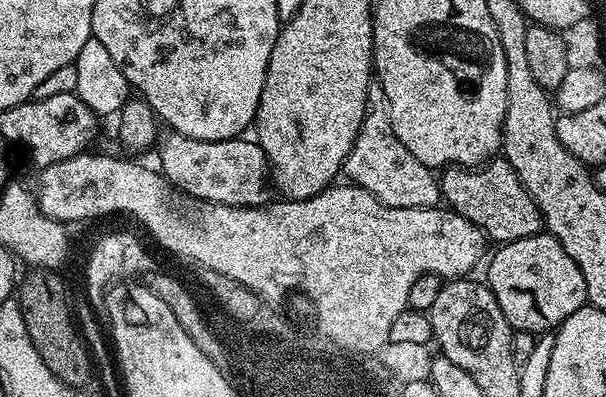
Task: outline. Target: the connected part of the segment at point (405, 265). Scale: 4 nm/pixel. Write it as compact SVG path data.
M86 151L80 153L78 157L68 157L62 161L55 162L53 165L46 165L40 170L41 178L37 181L37 189L35 185L35 196L37 198L37 206L48 217L62 223L70 223L69 221L85 221L88 217L105 217L108 213L126 213L127 216L134 217L137 221L142 221L145 224L146 231L167 252L174 253L177 257L190 257L191 260L198 261L198 266L201 269L219 271L223 275L227 275L231 279L243 283L243 287L257 292L263 299L269 302L280 303L279 301L283 300L292 289L298 289L299 292L306 293L309 296L310 303L313 304L314 311L317 312L317 320L315 320L316 327L323 328L328 336L333 337L334 341L340 341L343 345L348 345L349 348L381 350L384 347L389 339L391 323L399 316L399 311L409 308L411 287L415 284L415 279L419 279L419 275L434 273L436 277L442 279L461 279L466 275L472 274L469 272L476 267L477 260L481 256L483 256L482 258L486 256L485 245L487 246L487 238L485 234L482 233L478 225L471 223L467 219L463 219L463 215L453 212L448 207L434 207L431 209L387 207L379 198L372 197L368 191L360 189L358 185L352 183L344 183L345 185L334 183L329 188L324 189L323 192L316 193L314 197L309 197L305 201L281 199L278 200L278 205L270 203L268 205L256 205L255 207L197 203L192 206L194 209L180 209L177 206L176 199L178 200L178 198L175 196L174 190L156 168L144 169L143 166L136 165L133 161L124 161L121 157L104 157L101 153L93 152Z

